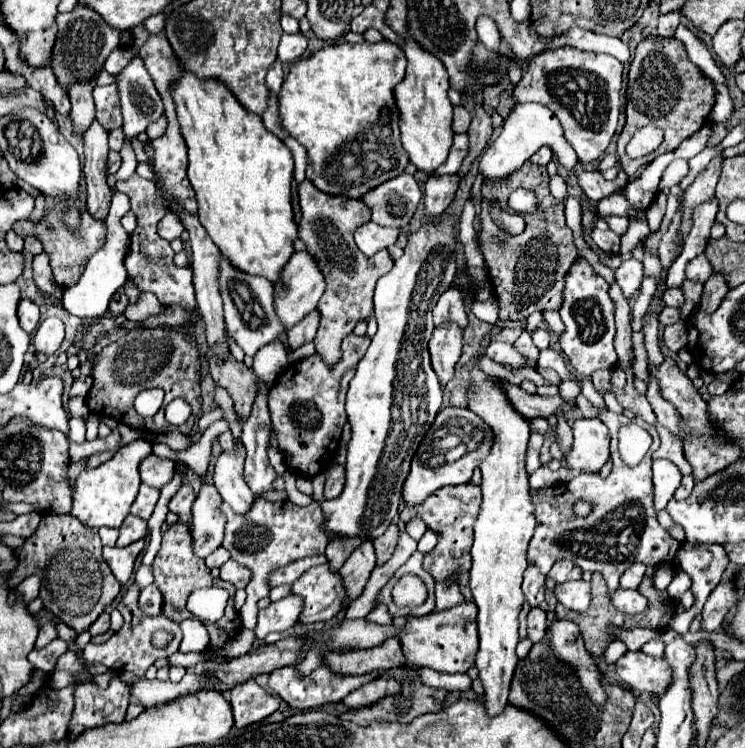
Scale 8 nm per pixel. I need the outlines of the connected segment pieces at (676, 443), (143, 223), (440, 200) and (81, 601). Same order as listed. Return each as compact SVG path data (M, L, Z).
M655 422L655 426L657 426L657 432L661 436L661 446L653 452L653 458L667 458L667 460L671 460L681 470L683 476L689 476L691 474L691 466L687 464L687 460L683 456L683 444L681 444L679 436L669 432L659 422Z
M135 173L129 180L118 181L119 192L129 194L131 211L137 216L137 230L131 234L129 254L125 256L125 268L129 277L137 285L145 285L149 280L149 288L141 291L152 292L161 304L179 304L187 310L195 310L195 294L191 288L191 270L177 268L173 264L173 250L167 240L159 238L157 222L163 218L163 204L155 204L155 182L149 182Z
M431 176L425 184L425 220L435 222L453 202L459 188L457 176Z
M45 514L37 532L15 552L21 562L9 578L9 586L21 584L31 574L41 574L43 582L39 596L45 610L53 612L61 622L69 624L77 632L87 630L121 590L111 568L101 556L97 530L79 524L79 520L69 514Z

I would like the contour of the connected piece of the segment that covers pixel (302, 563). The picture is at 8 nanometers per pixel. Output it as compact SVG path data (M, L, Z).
M311 556L311 558L303 558L303 560L297 560L293 564L287 564L283 568L277 568L273 572L273 586L279 586L279 584L293 584L301 574L303 570L311 568L311 566L317 566L317 564L325 564L325 556Z

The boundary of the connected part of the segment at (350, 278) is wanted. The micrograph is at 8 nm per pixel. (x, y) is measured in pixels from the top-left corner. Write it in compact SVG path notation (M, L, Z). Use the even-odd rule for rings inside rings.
M305 180L299 184L299 204L303 210L303 218L299 222L299 238L307 244L307 252L315 258L327 280L327 290L317 306L321 312L321 326L313 342L323 360L327 360L327 364L335 364L335 360L339 360L339 344L343 336L351 334L359 320L367 320L371 316L375 284L393 268L393 258L387 250L365 258L365 254L355 246L355 228L371 220L371 210L363 200L325 194L317 190L309 180Z

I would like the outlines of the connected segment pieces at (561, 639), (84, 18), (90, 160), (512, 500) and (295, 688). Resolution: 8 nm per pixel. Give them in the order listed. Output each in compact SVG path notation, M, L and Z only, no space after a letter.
M557 620L547 630L545 638L549 638L549 646L555 652L555 656L575 668L583 688L589 692L589 698L595 704L603 704L605 692L599 684L599 668L585 650L579 628L571 620Z
M79 4L73 8L73 12L59 14L57 24L59 32L51 68L65 88L69 88L73 80L89 80L91 76L95 76L95 72L105 64L107 56L119 46L119 32L107 28L107 24L103 24L103 20L95 16L95 12L91 12L89 8L79 8Z
M91 124L85 132L85 166L87 180L87 210L91 216L105 220L111 204L107 184L107 130L101 124Z
M473 358L471 384L467 392L467 408L473 410L485 424L493 430L493 446L487 458L479 464L483 472L483 502L475 522L475 542L471 548L473 568L471 568L471 592L473 602L479 608L479 652L475 658L475 668L479 670L479 680L483 684L483 704L489 716L497 716L505 710L509 684L517 666L515 646L519 642L519 622L517 616L525 602L521 592L523 572L527 568L527 546L535 530L533 502L529 494L529 474L525 470L527 442L529 442L529 422L519 416L519 412L509 402L501 382L479 368L479 358Z
M285 666L285 668L279 668L269 674L269 688L281 700L285 700L291 708L311 710L311 708L319 708L323 704L343 700L343 696L347 696L347 692L353 692L355 688L359 688L359 684L365 684L367 680L371 680L371 676L377 676L377 674L383 674L383 672L373 672L367 676L331 676L331 672L327 672L327 668L317 668L309 676L299 676L293 666Z

